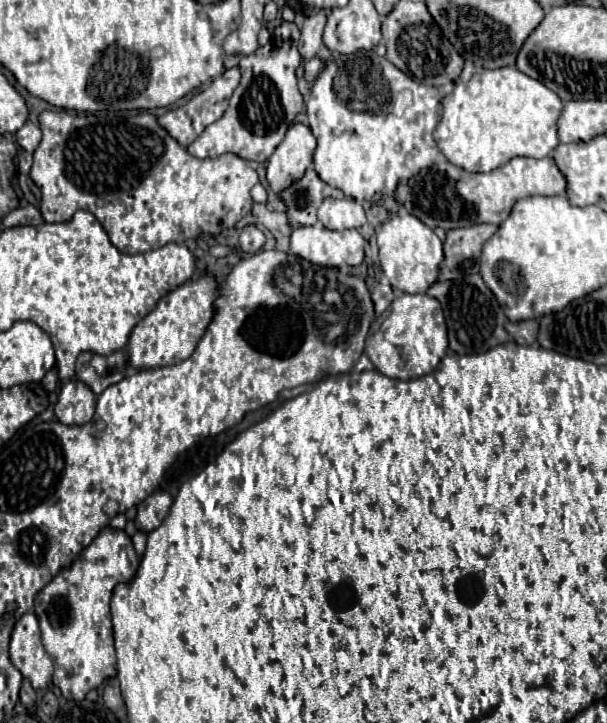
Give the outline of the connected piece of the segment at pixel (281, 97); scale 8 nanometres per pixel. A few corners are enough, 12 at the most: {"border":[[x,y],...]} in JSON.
{"border":[[290,40],[242,56],[224,116],[188,146],[268,160],[304,108]]}

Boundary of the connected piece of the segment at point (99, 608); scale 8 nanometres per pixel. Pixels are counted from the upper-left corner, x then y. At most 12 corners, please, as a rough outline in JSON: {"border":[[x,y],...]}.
{"border":[[106,526],[38,592],[54,686],[116,676],[112,588],[140,560]]}

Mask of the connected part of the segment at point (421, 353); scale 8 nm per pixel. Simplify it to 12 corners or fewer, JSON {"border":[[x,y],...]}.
{"border":[[393,286],[364,348],[378,372],[412,380],[448,350],[440,302]]}

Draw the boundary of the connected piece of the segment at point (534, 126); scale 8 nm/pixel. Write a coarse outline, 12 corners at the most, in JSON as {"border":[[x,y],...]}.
{"border":[[514,66],[456,82],[434,132],[468,172],[560,144],[556,92]]}

